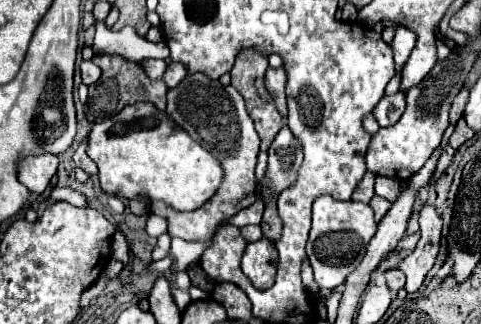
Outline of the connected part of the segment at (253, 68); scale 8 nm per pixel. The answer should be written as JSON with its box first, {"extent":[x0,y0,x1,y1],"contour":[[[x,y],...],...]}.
{"extent":[231,49,285,151],"contour":[[[243,49],[237,59],[235,59],[235,65],[231,69],[231,85],[235,89],[241,91],[241,95],[245,97],[245,103],[247,103],[247,111],[249,115],[253,117],[255,121],[255,127],[257,127],[257,133],[261,137],[261,151],[267,151],[271,141],[275,139],[275,135],[281,131],[281,127],[285,125],[283,117],[277,113],[277,107],[275,107],[275,101],[273,97],[269,95],[269,91],[265,89],[265,71],[269,67],[269,61],[267,61],[267,55],[265,53],[257,53],[257,49]]]}

